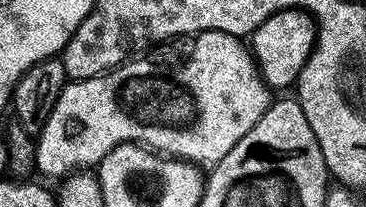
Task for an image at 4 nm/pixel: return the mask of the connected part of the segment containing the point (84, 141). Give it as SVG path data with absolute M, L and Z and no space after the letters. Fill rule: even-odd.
M206 30L192 42L195 43L191 46L191 55L183 62L183 74L171 70L164 82L151 75L149 63L135 62L139 60L128 60L114 70L80 82L68 81L61 96L57 96L57 104L53 104L53 112L49 112L43 131L37 136L34 169L59 180L84 168L98 167L104 156L122 142L138 142L144 148L172 154L172 159L200 168L214 167L247 135L249 128L261 120L271 106L273 90L262 78L255 57L242 37ZM183 82L187 85L187 102L191 106L183 106Z

